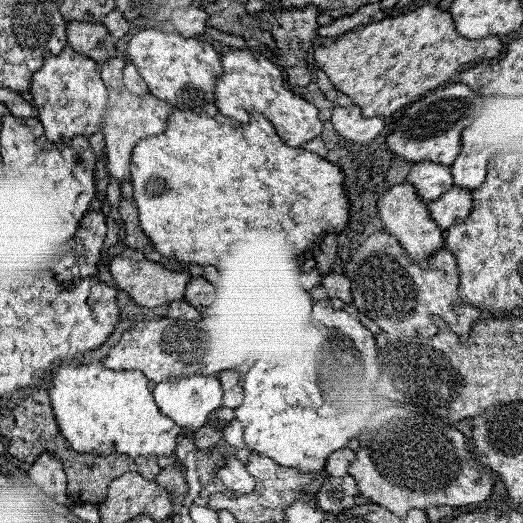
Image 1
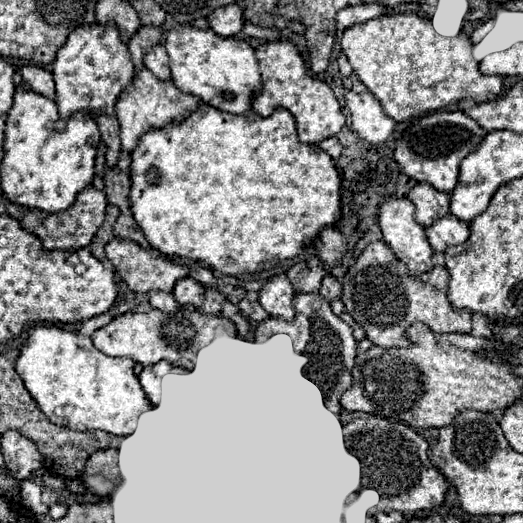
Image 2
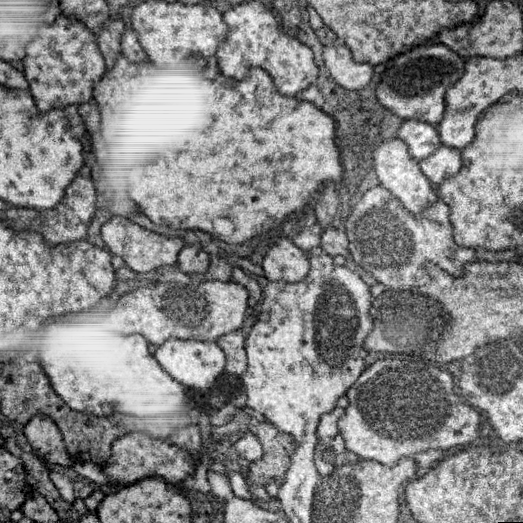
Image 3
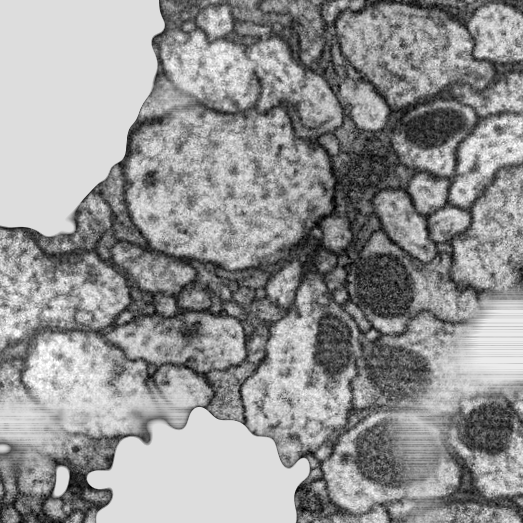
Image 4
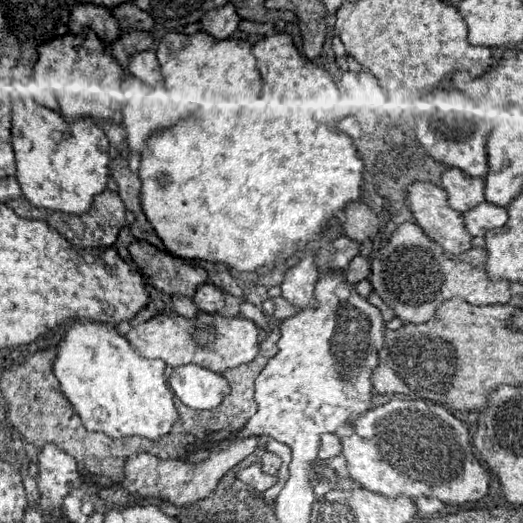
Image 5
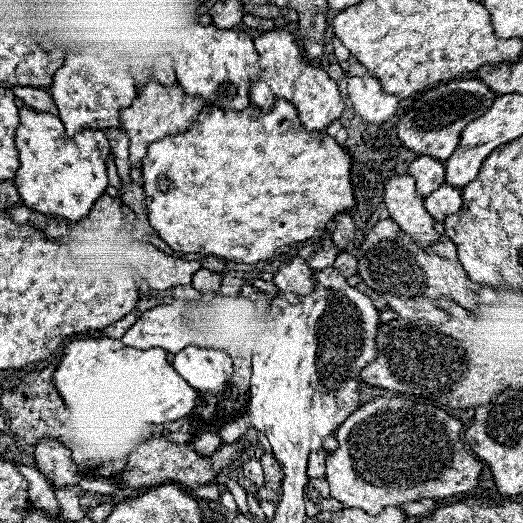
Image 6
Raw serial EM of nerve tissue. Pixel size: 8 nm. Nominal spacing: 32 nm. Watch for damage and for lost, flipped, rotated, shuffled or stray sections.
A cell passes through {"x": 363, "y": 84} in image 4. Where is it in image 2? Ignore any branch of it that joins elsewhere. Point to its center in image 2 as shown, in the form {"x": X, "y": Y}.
{"x": 374, "y": 125}

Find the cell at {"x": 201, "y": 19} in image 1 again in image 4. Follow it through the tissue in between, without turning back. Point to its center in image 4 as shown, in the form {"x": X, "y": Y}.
{"x": 217, "y": 22}

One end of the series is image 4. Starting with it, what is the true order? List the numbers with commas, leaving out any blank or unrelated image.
4, 5, 2, 6, 3, 1

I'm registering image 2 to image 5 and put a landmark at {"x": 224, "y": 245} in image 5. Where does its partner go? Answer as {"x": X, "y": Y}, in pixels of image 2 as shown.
{"x": 208, "y": 246}

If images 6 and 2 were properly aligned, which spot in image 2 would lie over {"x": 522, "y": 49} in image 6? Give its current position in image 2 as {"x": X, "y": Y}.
{"x": 505, "y": 86}

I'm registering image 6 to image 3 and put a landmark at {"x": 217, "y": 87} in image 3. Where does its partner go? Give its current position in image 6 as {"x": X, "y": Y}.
{"x": 244, "y": 119}

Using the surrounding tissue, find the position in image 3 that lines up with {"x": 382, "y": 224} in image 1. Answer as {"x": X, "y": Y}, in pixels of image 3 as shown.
{"x": 380, "y": 179}

